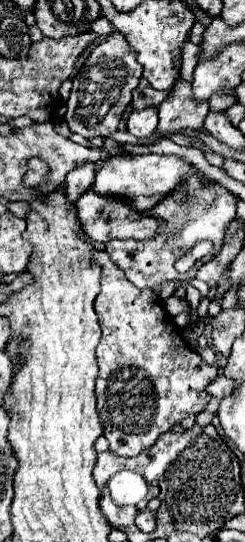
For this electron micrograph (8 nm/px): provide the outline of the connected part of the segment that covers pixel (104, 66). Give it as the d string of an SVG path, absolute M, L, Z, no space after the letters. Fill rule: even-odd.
M112 33L98 41L88 59L84 61L82 69L74 75L72 93L66 101L66 123L70 129L114 129L118 127L120 115L130 105L132 93L138 87L142 77L142 65L136 61L134 49L122 33Z

